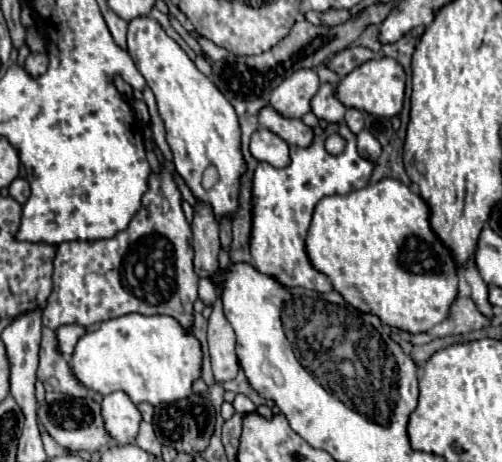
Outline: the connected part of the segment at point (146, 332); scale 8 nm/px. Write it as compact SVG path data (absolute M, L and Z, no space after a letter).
M127 314L101 322L97 330L87 332L75 346L71 368L75 378L99 392L125 392L135 404L169 404L193 394L193 382L201 378L203 352L193 332L165 314Z

